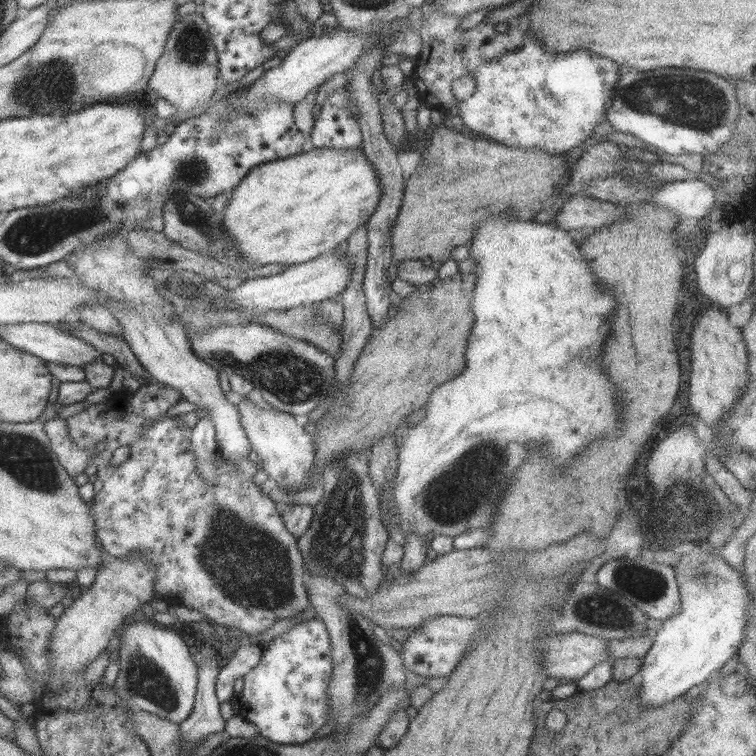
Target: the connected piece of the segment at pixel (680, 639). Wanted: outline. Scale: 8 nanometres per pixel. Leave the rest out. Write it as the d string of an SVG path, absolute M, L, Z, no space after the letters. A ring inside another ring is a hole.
M705 539L696 542L690 552L676 556L671 564L679 588L680 610L661 621L660 628L652 636L649 650L642 657L641 668L629 679L639 684L637 699L643 706L660 707L686 693L690 687L706 683L737 653L741 638L745 638L745 624L749 620L750 608L743 581L739 580L737 571L721 558L719 552L709 551L707 544L701 550L699 546L705 543Z

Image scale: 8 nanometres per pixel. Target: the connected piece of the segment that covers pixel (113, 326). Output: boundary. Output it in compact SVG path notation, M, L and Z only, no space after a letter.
M83 304L73 314L74 320L81 324L90 326L105 335L123 338L121 325L113 317L113 313L103 306Z

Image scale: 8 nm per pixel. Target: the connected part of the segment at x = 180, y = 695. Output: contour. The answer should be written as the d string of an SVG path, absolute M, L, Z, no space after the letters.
M133 621L122 629L120 637L114 635L110 647L112 646L118 651L115 660L119 663L119 669L111 689L115 691L115 695L123 703L127 703L129 708L144 710L177 724L187 720L187 716L193 710L198 668L195 667L189 655L187 644L180 635L169 629L161 628L155 622L150 624L145 621Z

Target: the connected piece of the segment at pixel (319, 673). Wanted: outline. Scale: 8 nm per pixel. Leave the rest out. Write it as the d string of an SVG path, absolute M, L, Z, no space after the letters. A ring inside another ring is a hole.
M307 617L265 644L257 662L242 676L238 715L255 725L260 736L277 744L311 740L329 712L327 684L331 678L329 633L321 619Z

